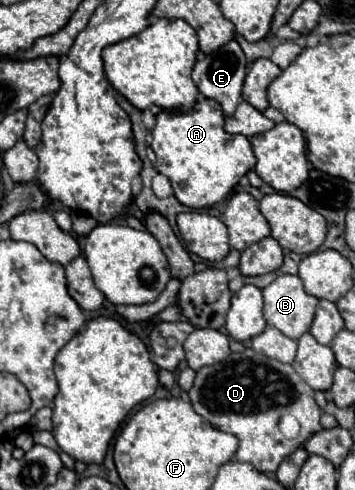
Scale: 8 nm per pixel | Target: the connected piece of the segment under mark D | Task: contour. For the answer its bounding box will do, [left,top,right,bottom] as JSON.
[190,349,320,473]

